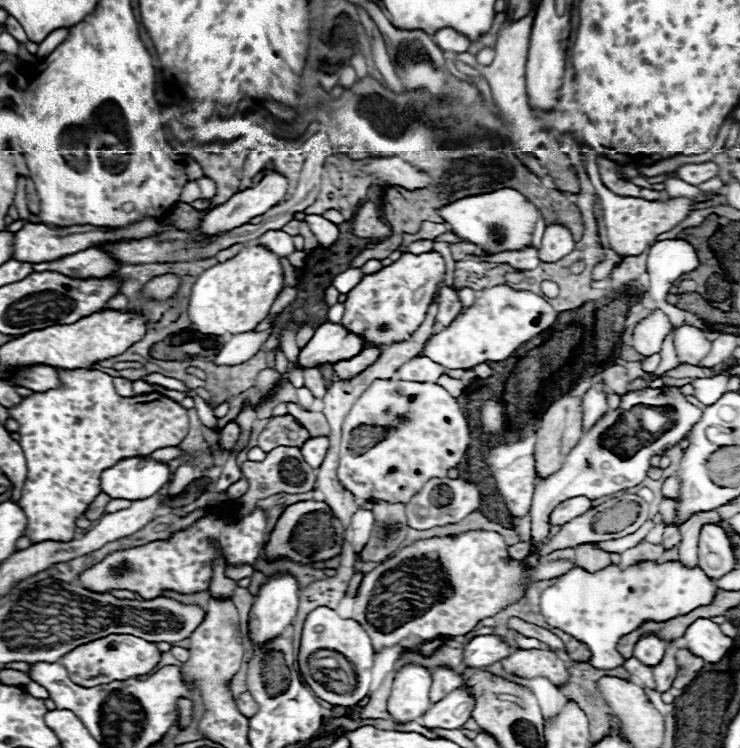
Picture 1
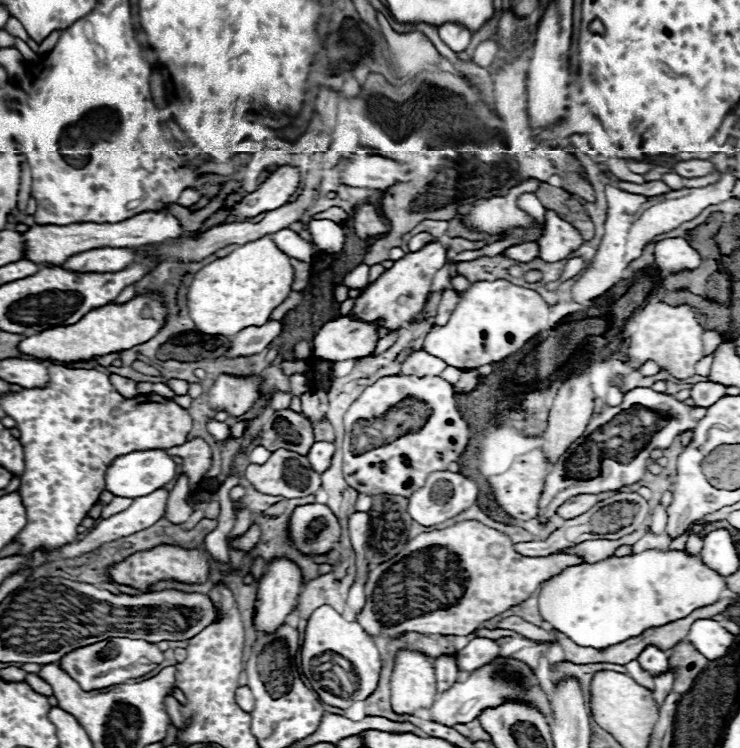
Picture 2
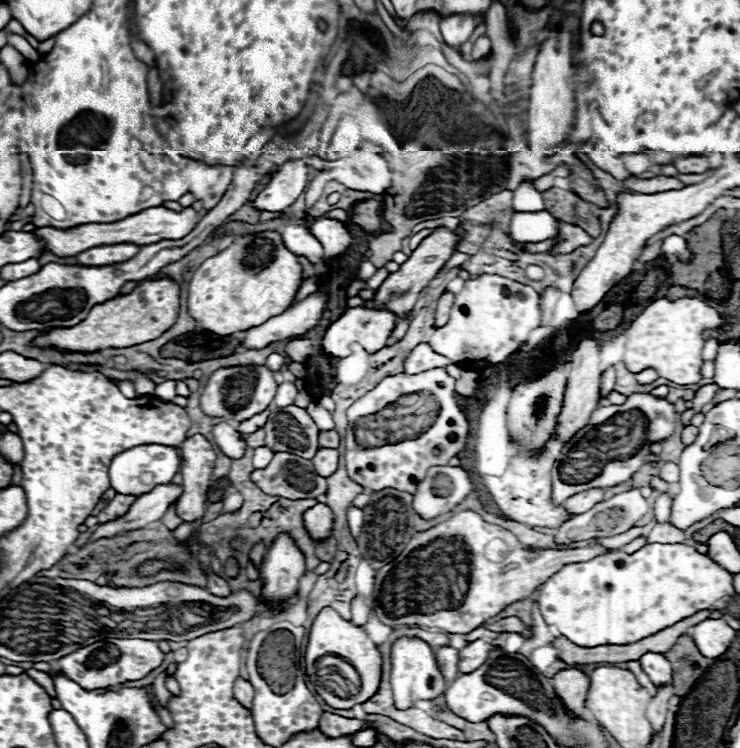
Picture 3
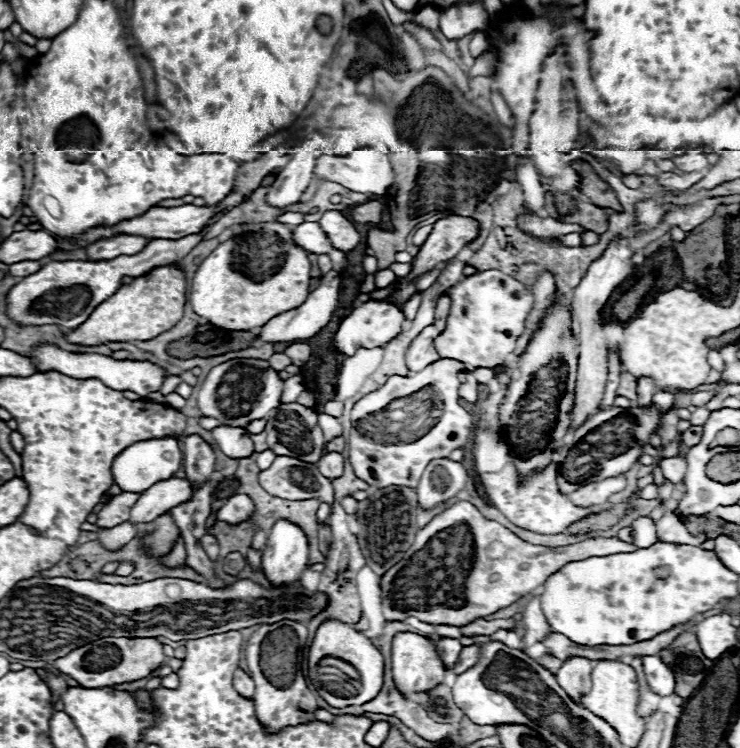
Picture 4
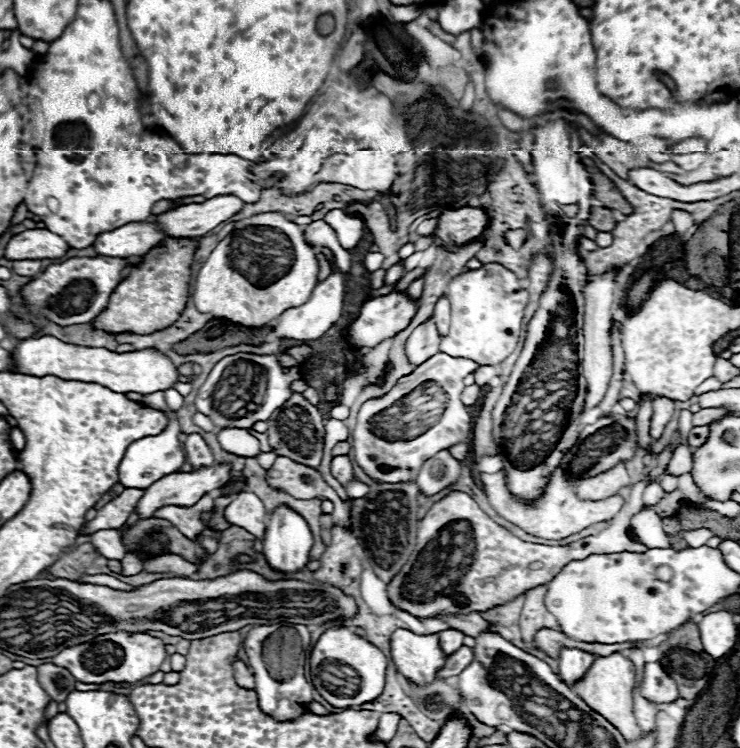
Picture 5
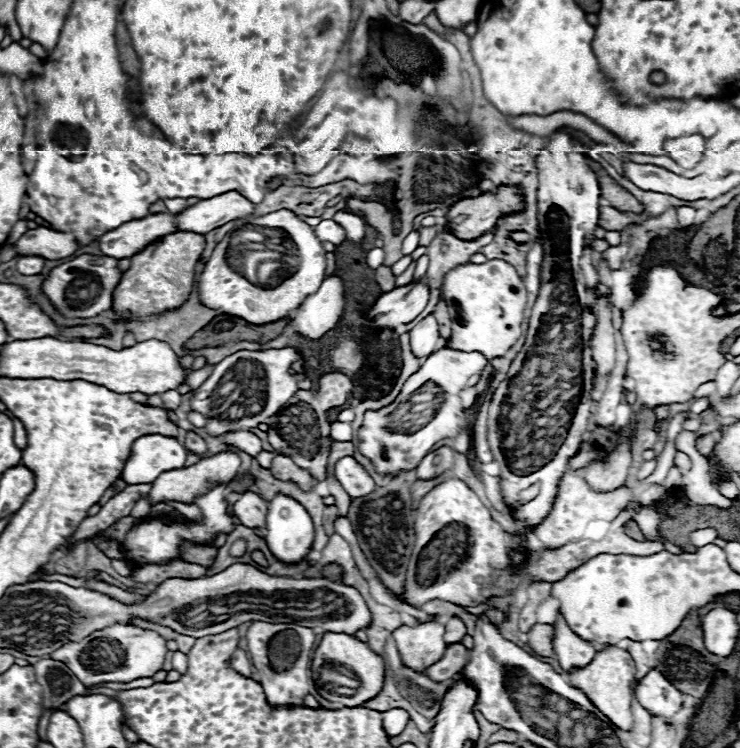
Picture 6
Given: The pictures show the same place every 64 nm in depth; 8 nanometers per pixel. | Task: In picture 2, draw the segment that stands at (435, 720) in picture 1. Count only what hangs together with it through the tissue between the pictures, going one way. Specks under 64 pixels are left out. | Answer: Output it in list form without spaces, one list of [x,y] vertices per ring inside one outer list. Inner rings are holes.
[[[498,656],[490,664],[474,670],[464,682],[456,682],[450,690],[442,692],[438,700],[432,704],[432,720],[438,720],[440,724],[446,724],[446,726],[466,724],[476,720],[482,710],[500,706],[508,698],[522,700],[526,704],[536,706],[546,718],[550,714],[546,694],[536,686],[536,674],[532,672],[532,668],[526,666],[522,660],[516,660],[510,656]]]

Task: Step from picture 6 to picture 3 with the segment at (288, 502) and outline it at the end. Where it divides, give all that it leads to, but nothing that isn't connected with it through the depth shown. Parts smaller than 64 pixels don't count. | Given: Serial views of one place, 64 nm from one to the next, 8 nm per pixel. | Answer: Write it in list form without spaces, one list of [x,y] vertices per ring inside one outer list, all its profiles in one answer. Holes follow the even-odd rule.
[[[280,532],[260,564],[260,580],[264,584],[262,596],[266,596],[266,600],[270,600],[274,606],[294,598],[304,572],[306,564],[302,550],[296,546],[290,534]]]

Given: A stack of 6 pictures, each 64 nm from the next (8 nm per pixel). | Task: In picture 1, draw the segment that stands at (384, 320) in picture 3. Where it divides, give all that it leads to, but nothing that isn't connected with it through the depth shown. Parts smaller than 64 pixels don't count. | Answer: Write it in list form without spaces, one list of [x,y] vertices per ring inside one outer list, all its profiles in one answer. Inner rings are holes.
[[[326,322],[316,328],[312,340],[306,344],[306,348],[300,350],[298,366],[300,368],[314,368],[320,364],[334,364],[340,360],[354,358],[366,348],[366,342],[358,334],[350,334],[348,328],[342,324]]]

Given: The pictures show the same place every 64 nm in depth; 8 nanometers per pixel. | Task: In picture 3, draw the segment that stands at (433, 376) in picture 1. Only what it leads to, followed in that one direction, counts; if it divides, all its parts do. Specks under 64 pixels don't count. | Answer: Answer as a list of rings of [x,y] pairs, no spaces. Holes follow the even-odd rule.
[[[420,342],[406,358],[404,362],[404,372],[406,374],[414,374],[414,372],[424,372],[426,368],[438,368],[442,364],[450,364],[450,360],[446,360],[444,356],[436,354],[428,342]]]

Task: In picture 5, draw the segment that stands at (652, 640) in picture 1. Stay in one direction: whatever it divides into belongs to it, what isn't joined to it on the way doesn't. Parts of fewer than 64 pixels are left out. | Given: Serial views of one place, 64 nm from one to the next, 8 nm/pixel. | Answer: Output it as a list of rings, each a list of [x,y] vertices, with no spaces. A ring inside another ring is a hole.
[[[646,664],[640,692],[650,702],[674,702],[676,698],[680,698],[674,680],[666,676],[660,664]]]

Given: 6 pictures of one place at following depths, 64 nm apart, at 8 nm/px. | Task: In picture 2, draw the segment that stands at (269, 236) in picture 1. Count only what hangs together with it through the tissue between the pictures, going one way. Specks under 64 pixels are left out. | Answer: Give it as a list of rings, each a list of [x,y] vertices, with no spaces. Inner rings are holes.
[[[284,228],[280,232],[274,232],[274,242],[278,244],[278,248],[282,248],[282,252],[286,252],[292,258],[300,258],[306,262],[312,262],[314,254],[320,254],[318,248],[314,248],[310,244],[310,240],[302,240],[300,234],[296,234],[290,228]]]

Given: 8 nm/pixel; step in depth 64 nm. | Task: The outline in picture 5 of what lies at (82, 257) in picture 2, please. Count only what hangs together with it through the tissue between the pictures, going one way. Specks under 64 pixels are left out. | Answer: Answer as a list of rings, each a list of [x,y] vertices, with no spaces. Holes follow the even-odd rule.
[[[130,222],[116,230],[104,232],[96,238],[94,248],[98,256],[112,256],[112,258],[130,258],[142,256],[152,246],[166,238],[164,230],[160,230],[154,222]]]

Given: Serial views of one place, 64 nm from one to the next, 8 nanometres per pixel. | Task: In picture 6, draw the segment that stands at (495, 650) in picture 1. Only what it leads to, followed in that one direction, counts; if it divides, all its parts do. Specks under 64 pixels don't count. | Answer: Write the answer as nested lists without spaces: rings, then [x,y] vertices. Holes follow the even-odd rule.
[[[460,642],[450,644],[450,646],[446,646],[444,656],[426,670],[426,676],[434,682],[450,680],[454,674],[458,674],[468,664],[468,660],[470,660],[468,648],[464,648]]]

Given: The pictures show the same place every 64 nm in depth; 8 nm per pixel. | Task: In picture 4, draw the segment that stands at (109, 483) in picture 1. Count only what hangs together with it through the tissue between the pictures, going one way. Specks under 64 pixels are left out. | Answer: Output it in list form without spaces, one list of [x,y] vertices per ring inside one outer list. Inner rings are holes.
[[[164,436],[164,438],[150,438],[150,440],[140,440],[138,444],[132,444],[114,460],[114,482],[124,490],[124,492],[144,492],[158,480],[166,480],[178,472],[182,464],[182,450],[180,444],[174,436]]]

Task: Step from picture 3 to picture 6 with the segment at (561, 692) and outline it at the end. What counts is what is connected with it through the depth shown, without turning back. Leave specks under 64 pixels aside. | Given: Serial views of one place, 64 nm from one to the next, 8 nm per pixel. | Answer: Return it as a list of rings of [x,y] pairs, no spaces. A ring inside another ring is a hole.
[[[558,616],[558,622],[554,624],[556,638],[554,638],[554,652],[560,662],[560,666],[568,672],[570,668],[588,664],[596,654],[596,644],[590,640],[582,640],[576,632],[570,630],[566,620]]]

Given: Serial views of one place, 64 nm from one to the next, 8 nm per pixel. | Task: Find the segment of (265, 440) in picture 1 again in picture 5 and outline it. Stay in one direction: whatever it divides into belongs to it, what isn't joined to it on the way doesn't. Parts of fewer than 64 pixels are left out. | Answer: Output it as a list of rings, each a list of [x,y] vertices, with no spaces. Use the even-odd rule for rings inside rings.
[[[294,394],[282,408],[278,408],[278,412],[274,412],[274,416],[270,418],[270,428],[268,428],[268,442],[272,446],[272,450],[278,456],[288,456],[298,464],[310,466],[310,468],[318,468],[322,464],[322,456],[324,456],[324,418],[322,412],[312,406],[302,394]]]

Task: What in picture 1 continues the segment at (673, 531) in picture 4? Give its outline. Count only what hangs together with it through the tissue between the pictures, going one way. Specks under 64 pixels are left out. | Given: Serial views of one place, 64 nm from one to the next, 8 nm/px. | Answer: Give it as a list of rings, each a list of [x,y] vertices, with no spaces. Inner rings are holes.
[[[642,540],[640,544],[636,544],[634,548],[628,548],[622,558],[620,558],[620,566],[628,566],[632,562],[638,560],[664,560],[664,546],[662,544],[650,544],[646,540]]]

